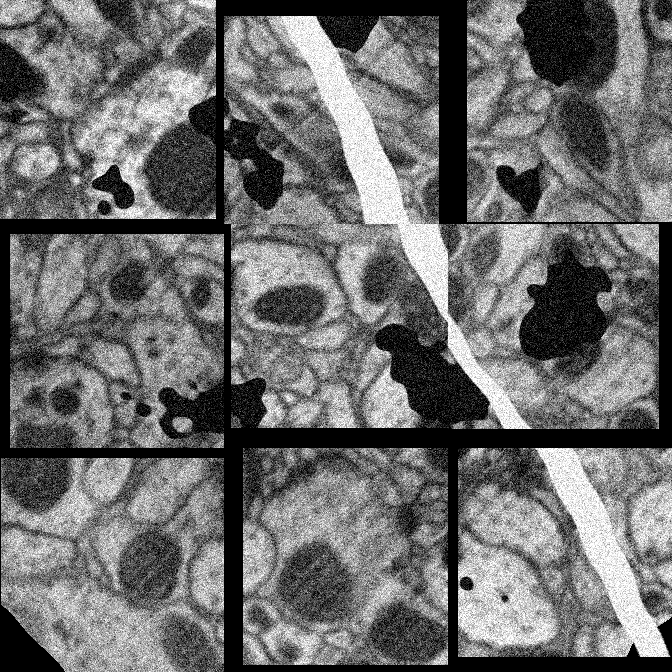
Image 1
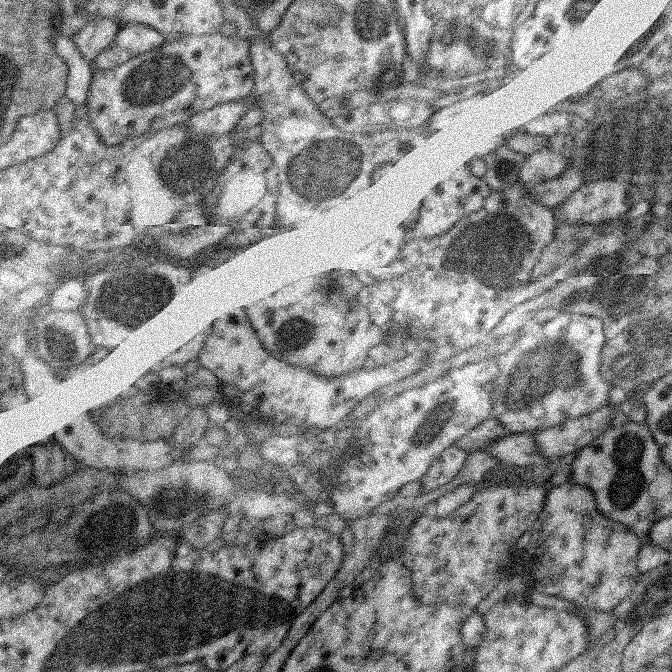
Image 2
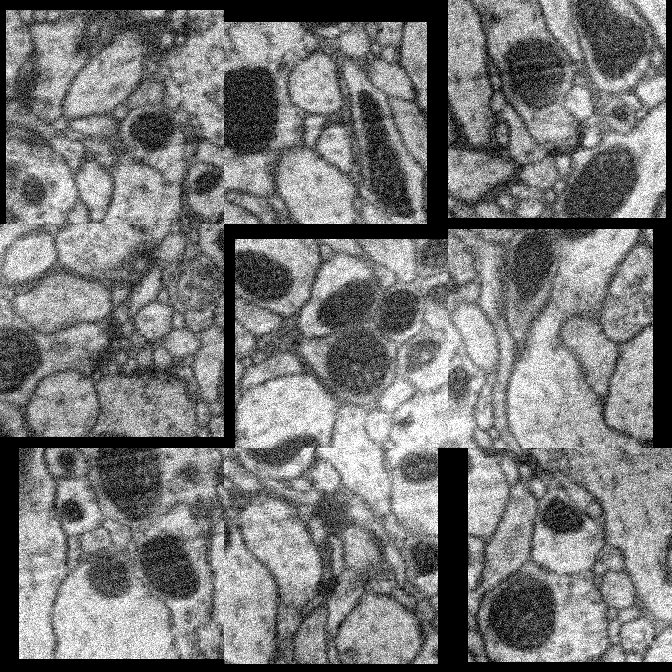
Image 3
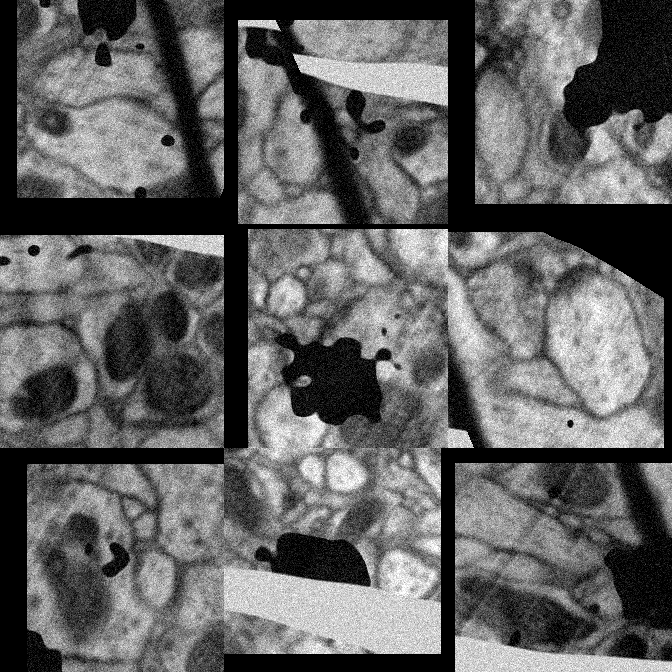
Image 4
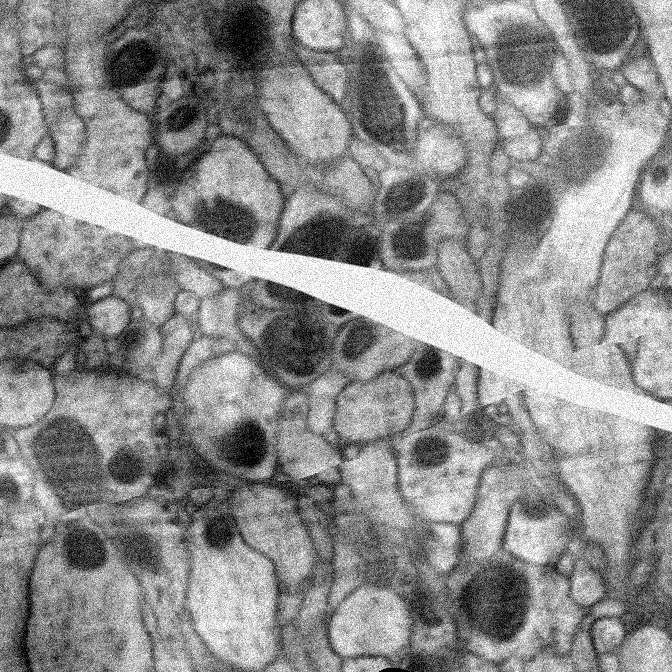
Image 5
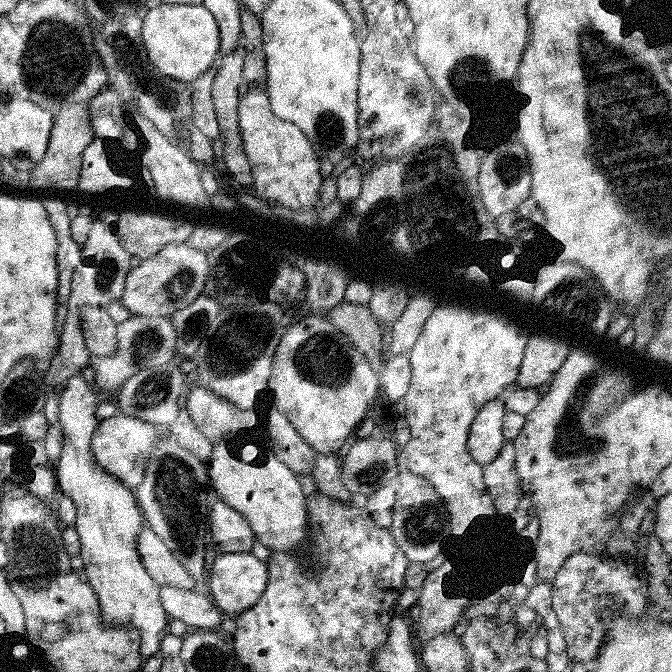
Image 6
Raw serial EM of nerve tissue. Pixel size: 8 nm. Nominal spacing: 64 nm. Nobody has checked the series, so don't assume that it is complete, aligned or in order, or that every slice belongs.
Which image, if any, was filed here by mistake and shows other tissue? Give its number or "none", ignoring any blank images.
2

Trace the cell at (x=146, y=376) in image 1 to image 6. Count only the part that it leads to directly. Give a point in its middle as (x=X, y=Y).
(x=461, y=356)

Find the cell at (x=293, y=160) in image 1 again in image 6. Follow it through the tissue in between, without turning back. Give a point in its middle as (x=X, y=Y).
(x=232, y=533)

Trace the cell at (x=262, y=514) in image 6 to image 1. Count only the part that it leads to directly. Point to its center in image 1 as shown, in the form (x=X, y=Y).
(x=292, y=219)

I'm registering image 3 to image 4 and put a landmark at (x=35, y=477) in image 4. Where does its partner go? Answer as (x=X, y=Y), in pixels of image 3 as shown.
(x=38, y=123)

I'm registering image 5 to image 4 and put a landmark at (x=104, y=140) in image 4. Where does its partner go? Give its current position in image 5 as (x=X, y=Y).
(x=226, y=580)

